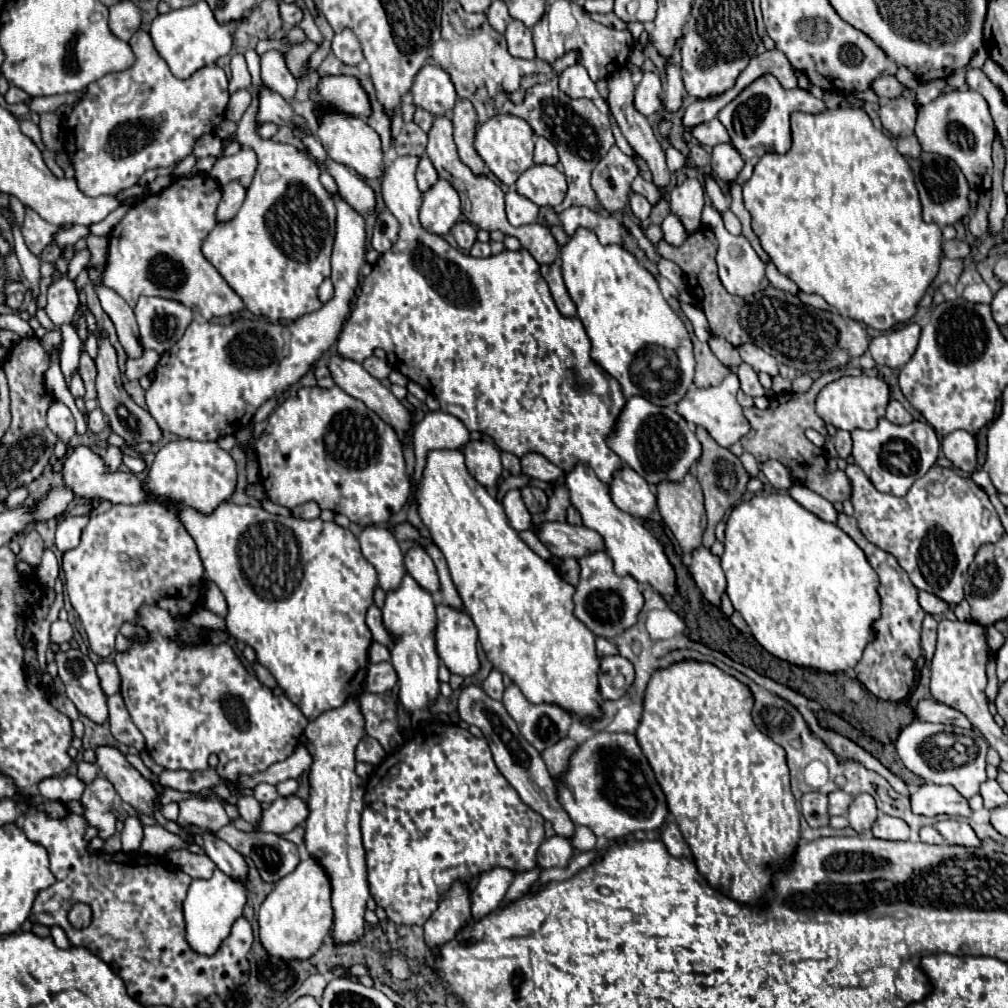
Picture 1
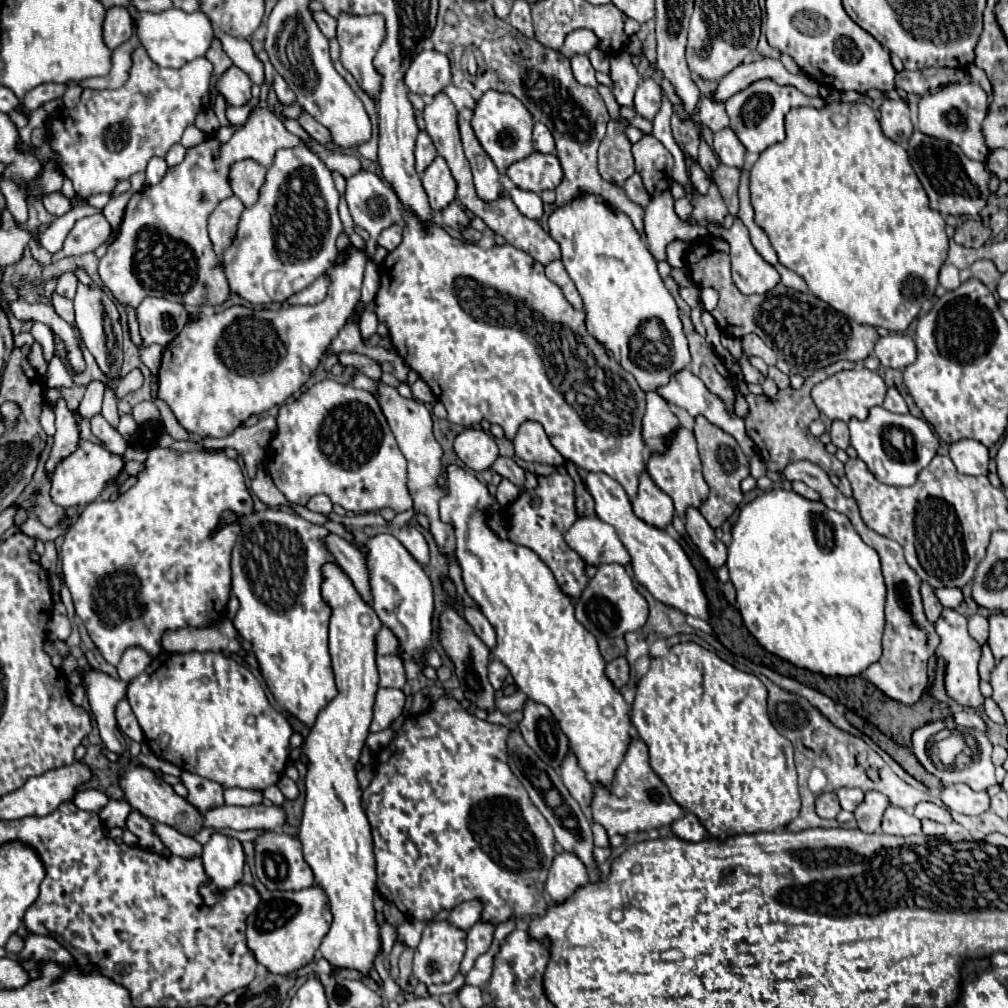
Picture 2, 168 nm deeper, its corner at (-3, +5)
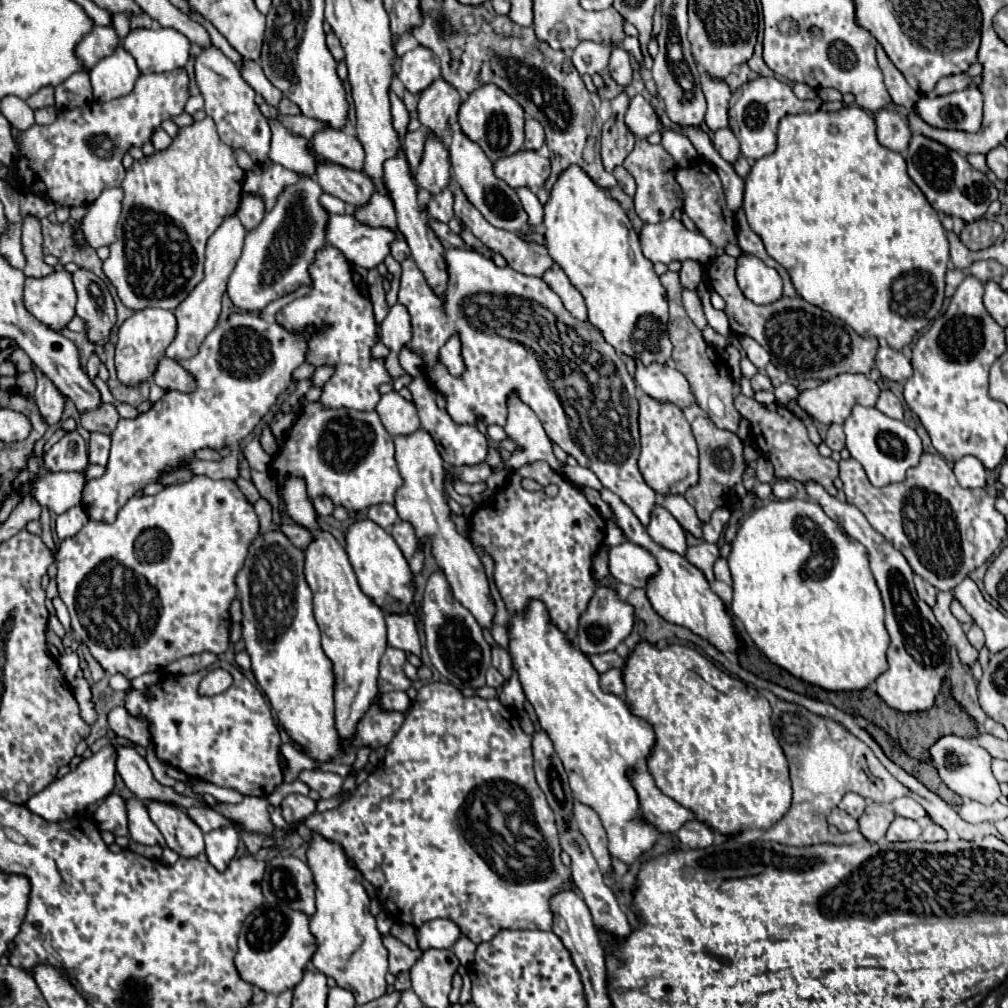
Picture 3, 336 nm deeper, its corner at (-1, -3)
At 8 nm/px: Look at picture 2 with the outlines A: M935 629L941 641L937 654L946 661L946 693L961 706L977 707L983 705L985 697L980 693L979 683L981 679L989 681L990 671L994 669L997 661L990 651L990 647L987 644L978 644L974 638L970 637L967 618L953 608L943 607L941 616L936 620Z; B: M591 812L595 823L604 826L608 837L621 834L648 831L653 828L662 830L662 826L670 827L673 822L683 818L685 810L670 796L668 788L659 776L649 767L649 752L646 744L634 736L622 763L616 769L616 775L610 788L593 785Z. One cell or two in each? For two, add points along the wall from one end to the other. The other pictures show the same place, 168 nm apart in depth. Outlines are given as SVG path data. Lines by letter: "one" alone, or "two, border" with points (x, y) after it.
A: two, border (981, 645), (978, 662), (978, 675), (980, 679)
B: one

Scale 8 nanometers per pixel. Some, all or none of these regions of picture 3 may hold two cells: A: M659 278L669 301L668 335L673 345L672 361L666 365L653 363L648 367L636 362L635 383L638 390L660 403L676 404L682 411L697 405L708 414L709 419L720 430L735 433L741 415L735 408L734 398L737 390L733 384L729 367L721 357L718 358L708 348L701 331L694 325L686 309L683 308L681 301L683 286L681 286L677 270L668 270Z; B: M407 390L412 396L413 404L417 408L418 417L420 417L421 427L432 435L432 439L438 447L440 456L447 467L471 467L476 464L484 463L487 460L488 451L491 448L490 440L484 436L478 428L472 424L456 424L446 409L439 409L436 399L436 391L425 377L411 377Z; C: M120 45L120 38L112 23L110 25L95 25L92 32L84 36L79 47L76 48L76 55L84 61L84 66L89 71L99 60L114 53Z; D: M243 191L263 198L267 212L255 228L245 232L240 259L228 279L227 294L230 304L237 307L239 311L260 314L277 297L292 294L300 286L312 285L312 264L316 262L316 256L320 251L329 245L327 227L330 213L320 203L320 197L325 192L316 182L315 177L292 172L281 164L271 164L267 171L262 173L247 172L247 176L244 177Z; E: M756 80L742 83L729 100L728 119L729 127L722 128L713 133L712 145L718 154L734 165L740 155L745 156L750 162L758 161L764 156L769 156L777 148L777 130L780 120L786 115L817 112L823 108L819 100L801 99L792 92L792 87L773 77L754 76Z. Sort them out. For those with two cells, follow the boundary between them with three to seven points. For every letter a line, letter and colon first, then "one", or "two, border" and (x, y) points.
A: two, border (672, 360), (689, 383), (697, 404)
B: one
C: one
D: two, border (299, 173), (297, 180), (290, 183), (275, 198), (273, 205), (267, 210)
E: two, border (729, 126), (729, 129), (739, 143), (741, 154)

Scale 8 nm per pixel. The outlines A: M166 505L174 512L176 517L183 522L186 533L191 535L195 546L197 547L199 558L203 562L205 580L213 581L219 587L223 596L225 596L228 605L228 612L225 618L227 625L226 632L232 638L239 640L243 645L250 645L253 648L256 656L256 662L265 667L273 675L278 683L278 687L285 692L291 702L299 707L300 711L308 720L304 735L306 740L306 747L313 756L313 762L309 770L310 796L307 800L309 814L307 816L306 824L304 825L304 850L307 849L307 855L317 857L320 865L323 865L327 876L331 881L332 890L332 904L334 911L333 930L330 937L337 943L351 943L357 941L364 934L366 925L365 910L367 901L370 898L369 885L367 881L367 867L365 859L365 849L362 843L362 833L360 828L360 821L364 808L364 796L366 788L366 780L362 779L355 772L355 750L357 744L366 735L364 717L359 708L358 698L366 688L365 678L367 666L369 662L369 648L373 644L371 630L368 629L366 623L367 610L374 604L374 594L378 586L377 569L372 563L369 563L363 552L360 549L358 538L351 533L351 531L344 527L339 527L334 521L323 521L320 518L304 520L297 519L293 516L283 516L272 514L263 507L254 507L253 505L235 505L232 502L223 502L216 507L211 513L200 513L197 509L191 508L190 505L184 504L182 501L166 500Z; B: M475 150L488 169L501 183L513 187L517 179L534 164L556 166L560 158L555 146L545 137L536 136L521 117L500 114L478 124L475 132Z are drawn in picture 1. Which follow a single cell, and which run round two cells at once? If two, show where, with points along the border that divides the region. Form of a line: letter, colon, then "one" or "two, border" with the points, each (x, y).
A: two, border (357, 698), (351, 697), (342, 705), (325, 710), (308, 722)
B: two, border (536, 136), (533, 139), (534, 163)

